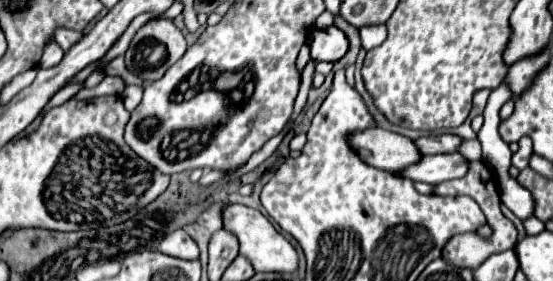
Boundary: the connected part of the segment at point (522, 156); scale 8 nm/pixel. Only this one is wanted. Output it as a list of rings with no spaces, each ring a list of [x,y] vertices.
[[[522,138],[520,142],[518,142],[518,152],[512,156],[512,162],[514,162],[514,166],[518,168],[518,170],[524,170],[524,168],[528,168],[528,162],[530,162],[530,156],[534,154],[534,150],[532,150],[532,142],[530,142],[530,138]]]

